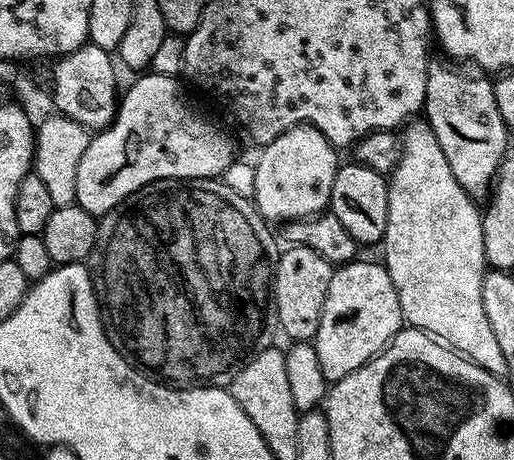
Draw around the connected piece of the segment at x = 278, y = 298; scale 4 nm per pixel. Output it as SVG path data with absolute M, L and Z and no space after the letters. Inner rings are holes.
M300 244L284 247L279 261L273 264L273 312L291 342L307 342L312 339L321 322L321 310L325 306L325 294L329 290L333 266L317 250Z

